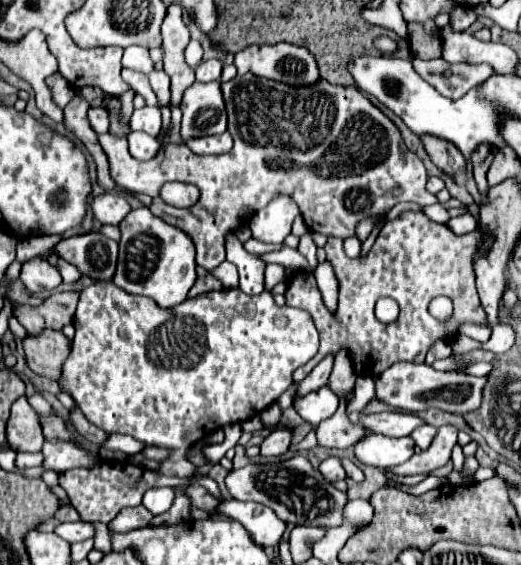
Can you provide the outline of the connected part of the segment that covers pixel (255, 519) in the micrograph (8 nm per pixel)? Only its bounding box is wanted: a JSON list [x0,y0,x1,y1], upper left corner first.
[215,500,287,548]

